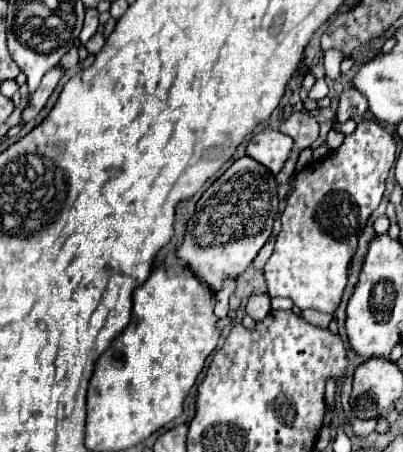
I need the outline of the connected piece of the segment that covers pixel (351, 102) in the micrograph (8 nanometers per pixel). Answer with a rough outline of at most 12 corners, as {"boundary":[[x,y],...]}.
{"boundary":[[344,90],[338,122],[362,116],[368,100],[358,90]]}

